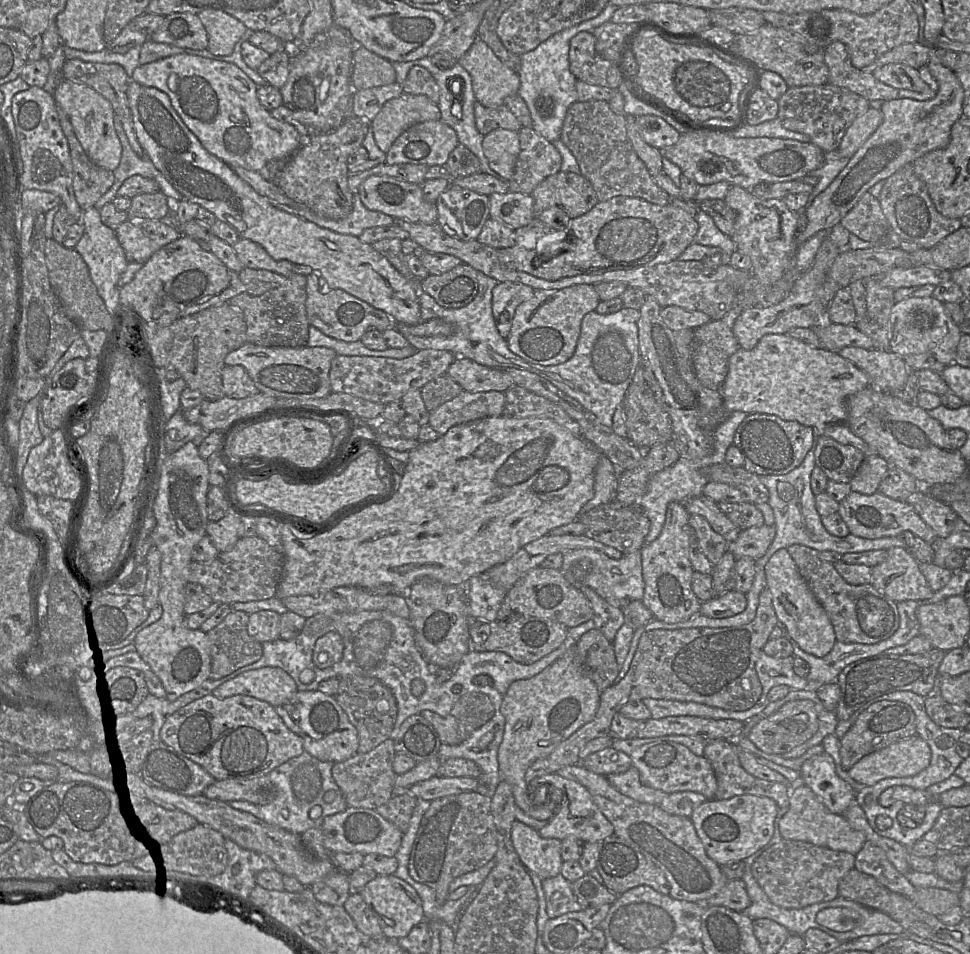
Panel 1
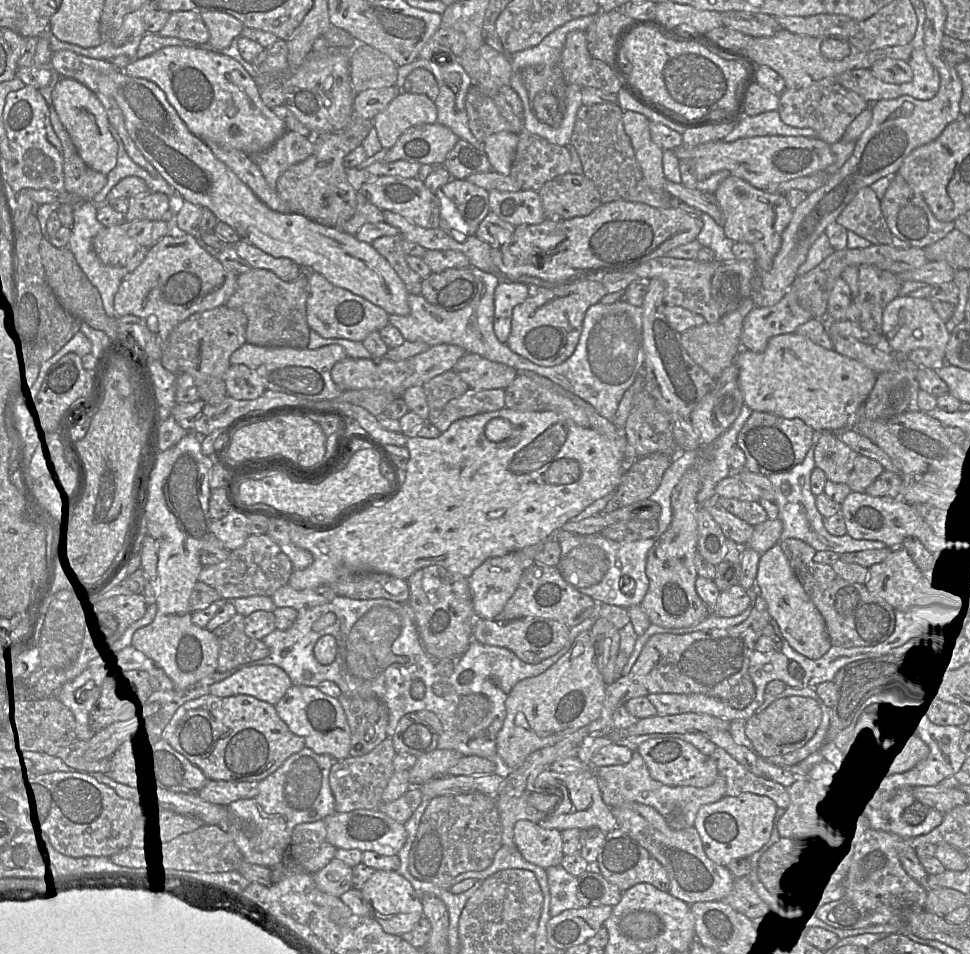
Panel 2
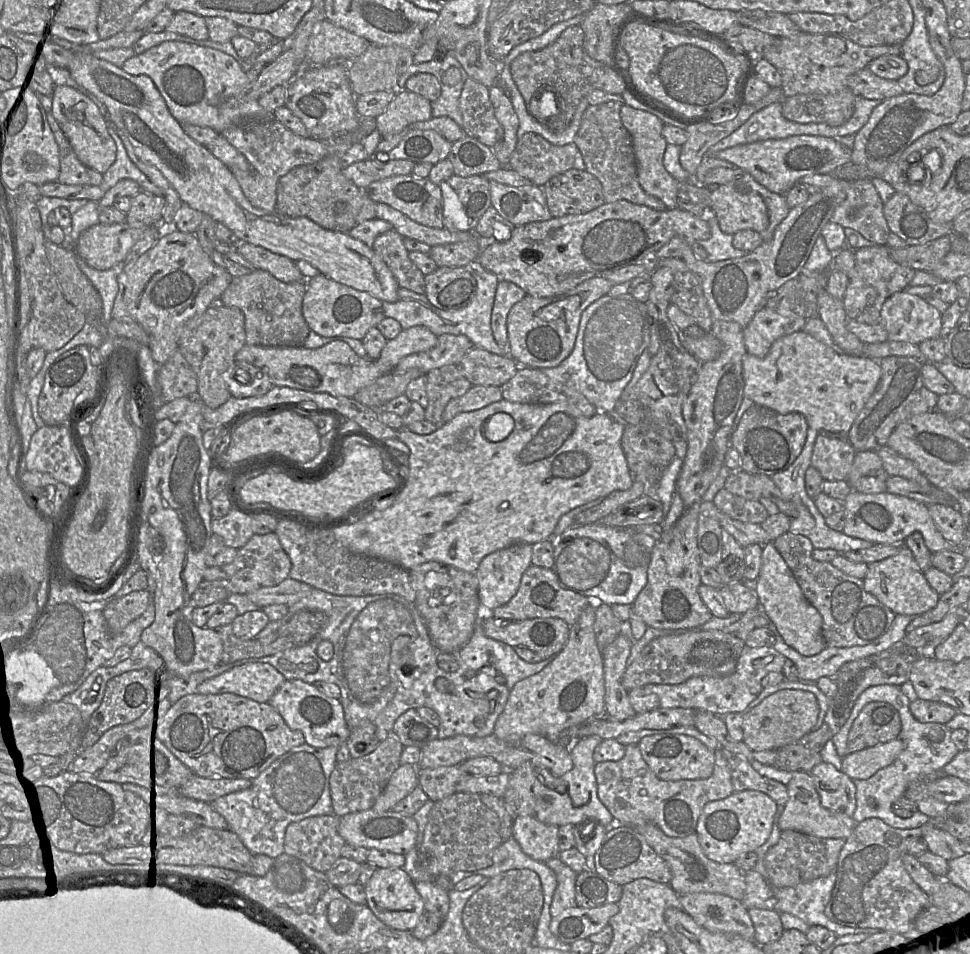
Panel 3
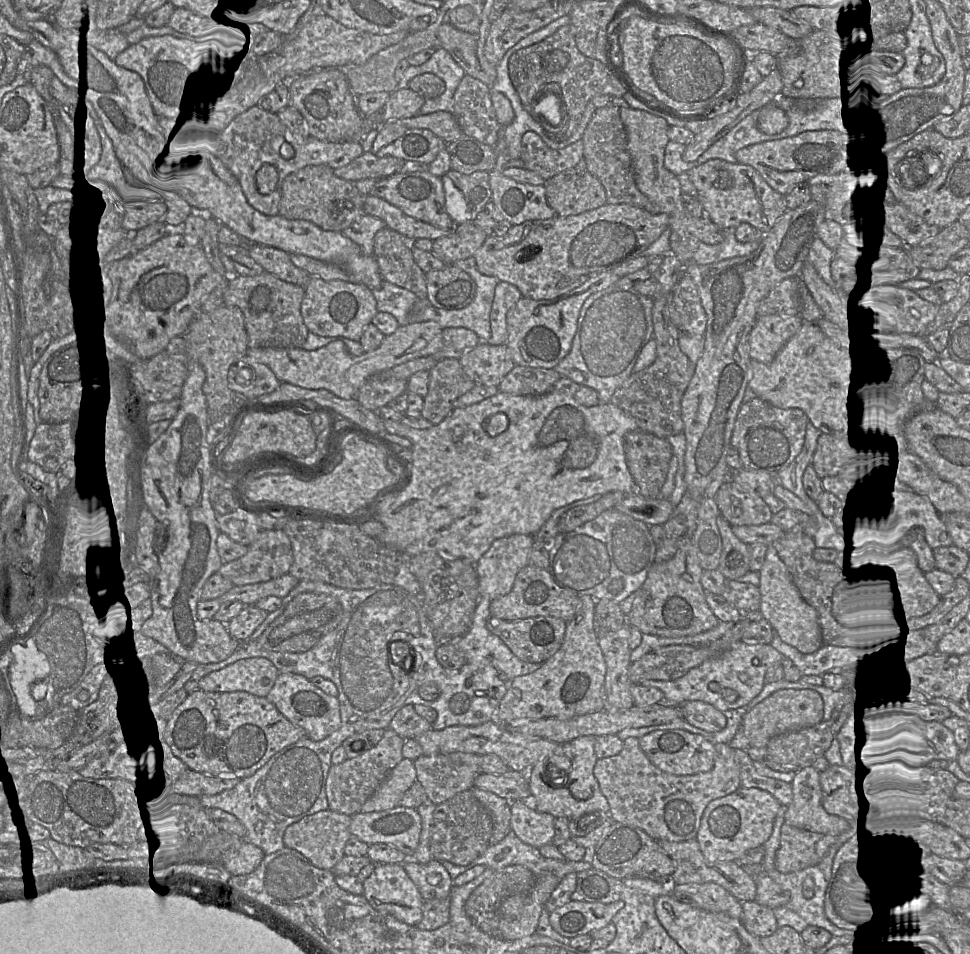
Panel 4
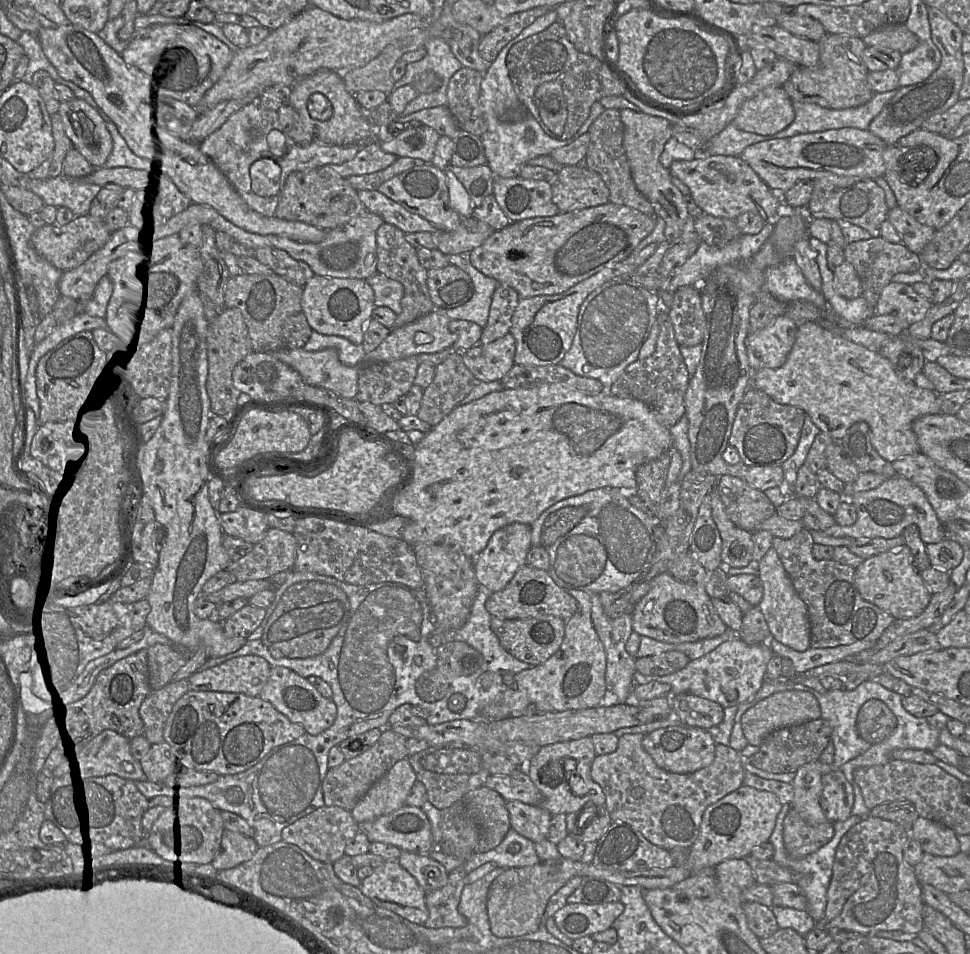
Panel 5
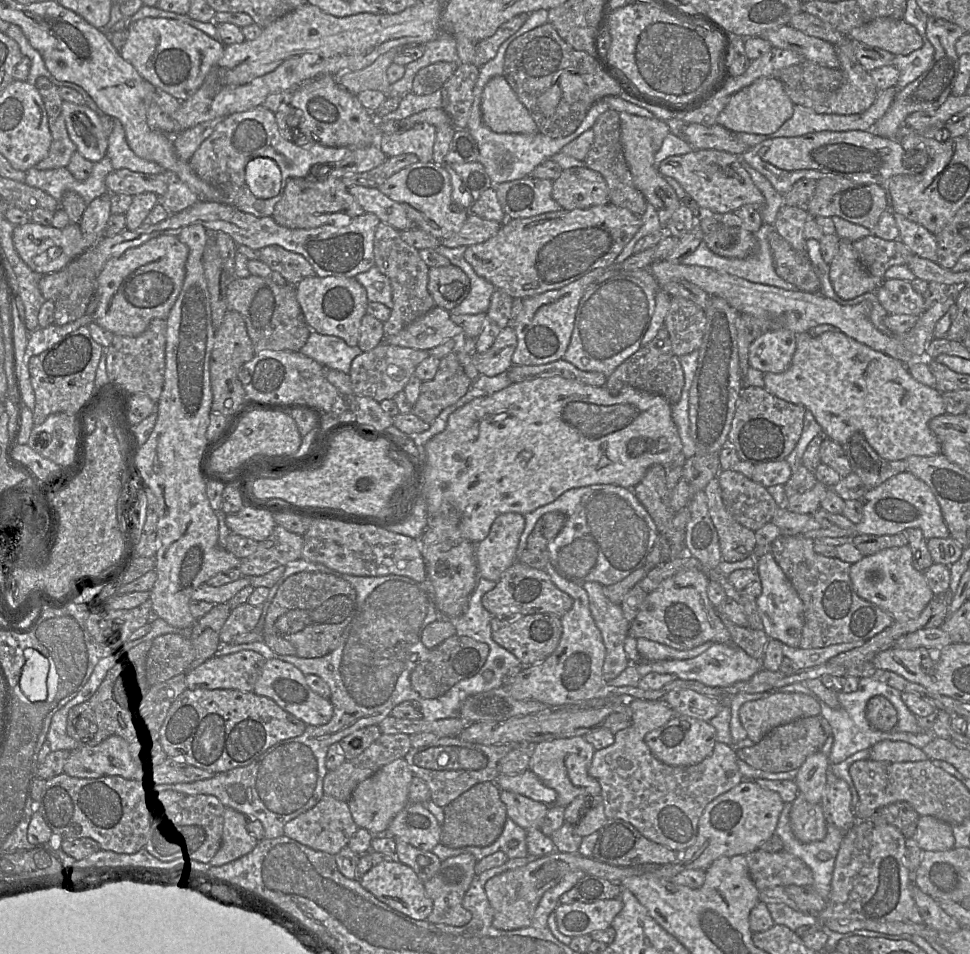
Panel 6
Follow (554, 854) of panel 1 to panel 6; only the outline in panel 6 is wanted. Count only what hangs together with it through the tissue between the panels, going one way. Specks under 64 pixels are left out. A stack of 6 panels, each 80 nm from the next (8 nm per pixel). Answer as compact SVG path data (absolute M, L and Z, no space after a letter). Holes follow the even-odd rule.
M506 790L500 791L500 798L506 806L508 818L518 826L526 831L540 828L549 805Z

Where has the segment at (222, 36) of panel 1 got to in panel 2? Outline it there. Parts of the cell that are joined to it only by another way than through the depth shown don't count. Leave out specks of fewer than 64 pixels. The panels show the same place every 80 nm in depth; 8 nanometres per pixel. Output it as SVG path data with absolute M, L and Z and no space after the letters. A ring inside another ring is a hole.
M206 11L200 15L209 33L208 43L217 49L228 47L244 28L242 22L230 14Z

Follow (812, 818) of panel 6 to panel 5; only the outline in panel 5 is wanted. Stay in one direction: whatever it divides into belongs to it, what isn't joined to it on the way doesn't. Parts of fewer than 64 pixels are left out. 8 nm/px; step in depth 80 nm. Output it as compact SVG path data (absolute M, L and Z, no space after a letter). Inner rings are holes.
M790 808L783 823L783 841L794 858L807 856L827 844L834 835L833 822L810 825Z

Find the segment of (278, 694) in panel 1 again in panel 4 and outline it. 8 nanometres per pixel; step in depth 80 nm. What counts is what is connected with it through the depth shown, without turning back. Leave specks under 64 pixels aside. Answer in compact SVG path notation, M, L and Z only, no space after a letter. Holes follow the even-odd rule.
M246 658L207 674L199 680L198 690L214 693L246 692L265 697L278 675L278 669L266 658Z

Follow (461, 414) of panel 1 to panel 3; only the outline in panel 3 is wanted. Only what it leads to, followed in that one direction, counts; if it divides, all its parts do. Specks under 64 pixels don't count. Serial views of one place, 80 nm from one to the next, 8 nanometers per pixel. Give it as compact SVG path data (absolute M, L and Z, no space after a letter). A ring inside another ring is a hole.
M474 385L464 395L447 403L442 422L452 420L459 413L479 410L502 399L504 398L501 387Z

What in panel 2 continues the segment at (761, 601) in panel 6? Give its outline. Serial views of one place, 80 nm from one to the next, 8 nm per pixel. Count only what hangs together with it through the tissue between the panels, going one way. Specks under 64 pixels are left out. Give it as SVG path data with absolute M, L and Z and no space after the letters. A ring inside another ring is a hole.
M778 543L760 557L756 590L767 602L769 614L794 650L810 659L818 659L828 652L832 644L823 616L805 592Z

